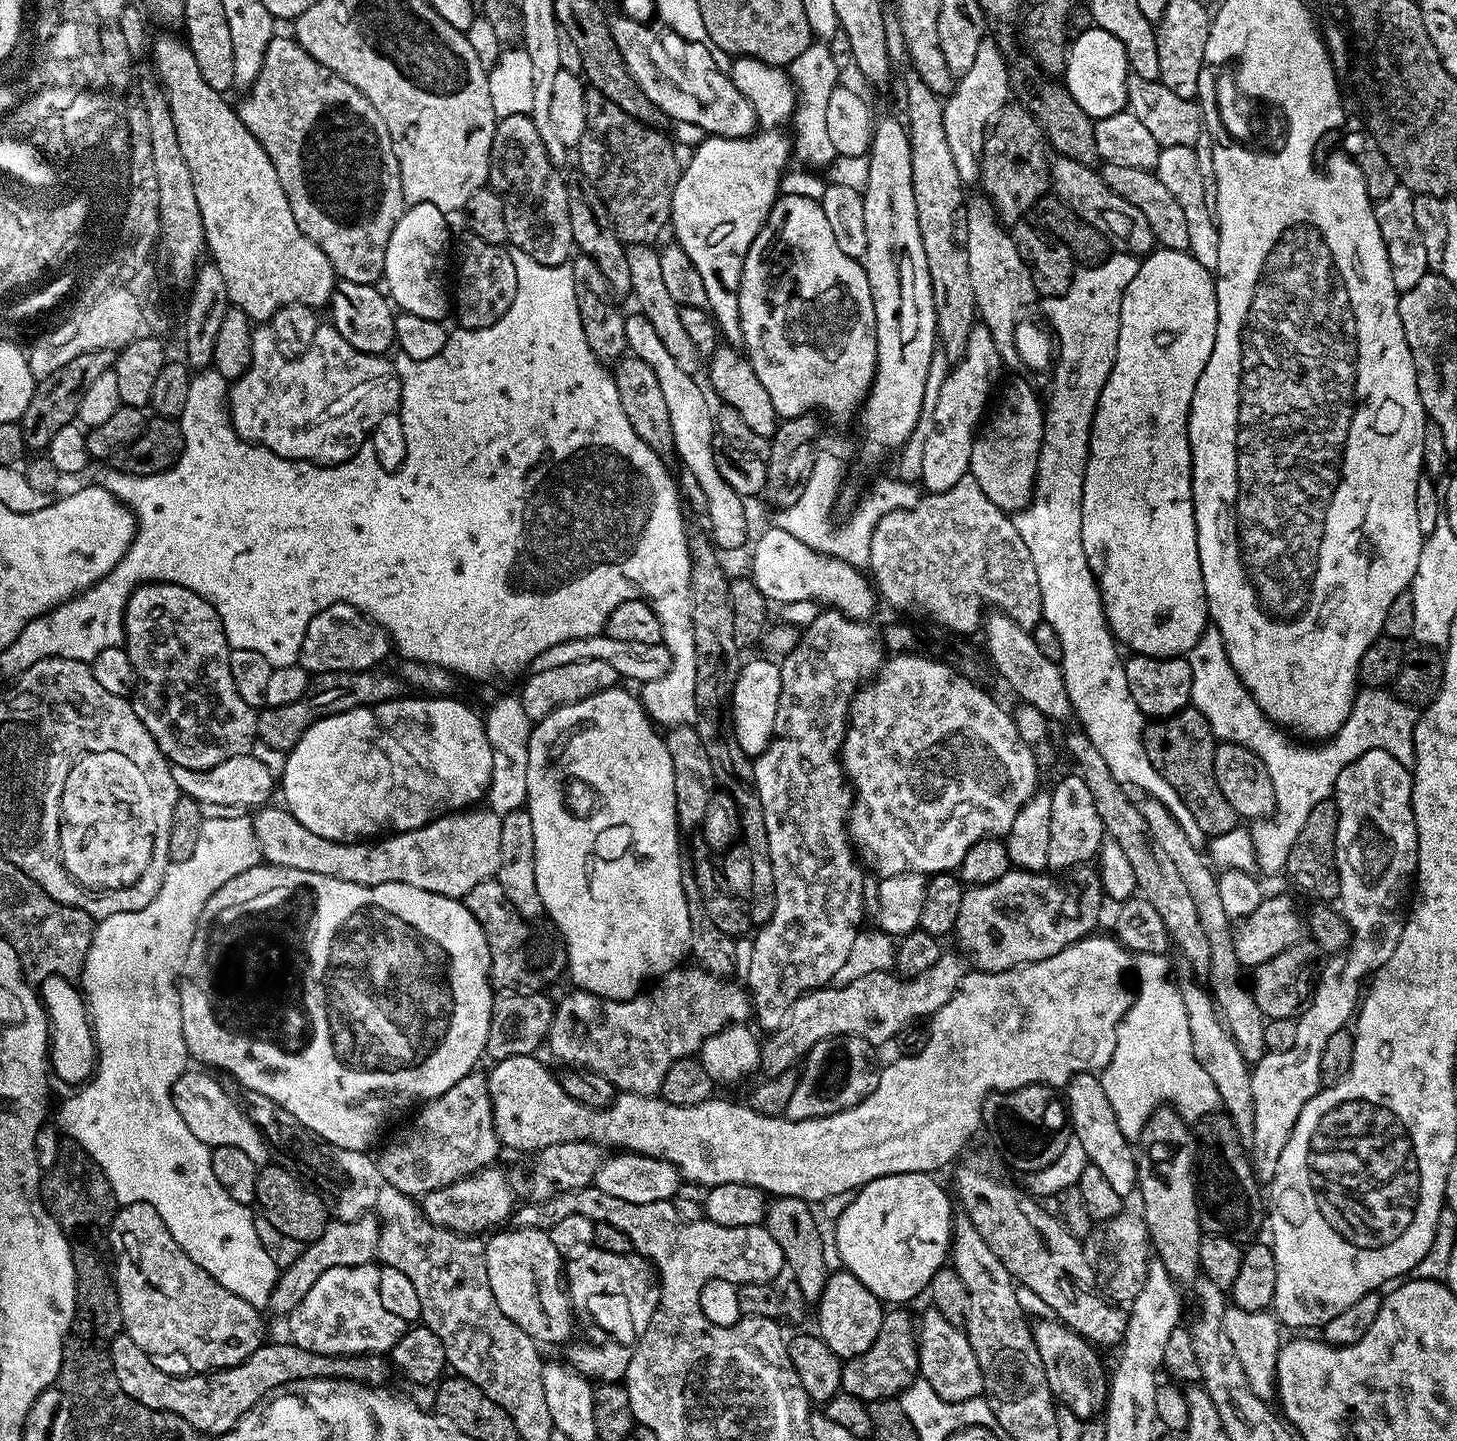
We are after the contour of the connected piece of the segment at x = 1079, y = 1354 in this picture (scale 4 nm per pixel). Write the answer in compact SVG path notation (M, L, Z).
M1047 1319L1032 1324L1032 1337L1038 1346L1038 1354L1042 1358L1042 1366L1046 1370L1052 1395L1075 1416L1095 1417L1107 1405L1110 1387L1109 1377L1106 1372L1104 1376L1104 1368L1096 1354L1097 1349L1059 1320Z

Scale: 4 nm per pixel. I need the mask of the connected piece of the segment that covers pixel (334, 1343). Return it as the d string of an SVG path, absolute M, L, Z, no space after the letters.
M375 1263L334 1266L334 1270L326 1270L322 1278L306 1290L306 1298L286 1317L291 1343L323 1356L391 1353L406 1331L406 1322L382 1306L378 1295L379 1277L380 1268Z

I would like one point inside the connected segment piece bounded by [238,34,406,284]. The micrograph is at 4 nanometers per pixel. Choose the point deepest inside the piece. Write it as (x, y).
(334, 158)

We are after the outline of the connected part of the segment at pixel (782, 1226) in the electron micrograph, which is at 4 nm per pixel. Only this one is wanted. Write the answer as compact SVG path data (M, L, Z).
M777 1196L767 1205L763 1222L763 1227L768 1229L774 1242L782 1246L787 1271L791 1279L795 1280L798 1290L802 1290L802 1298L810 1306L819 1301L830 1275L828 1260L824 1257L824 1240L820 1237L820 1228L816 1225L812 1208L813 1205L802 1198Z

